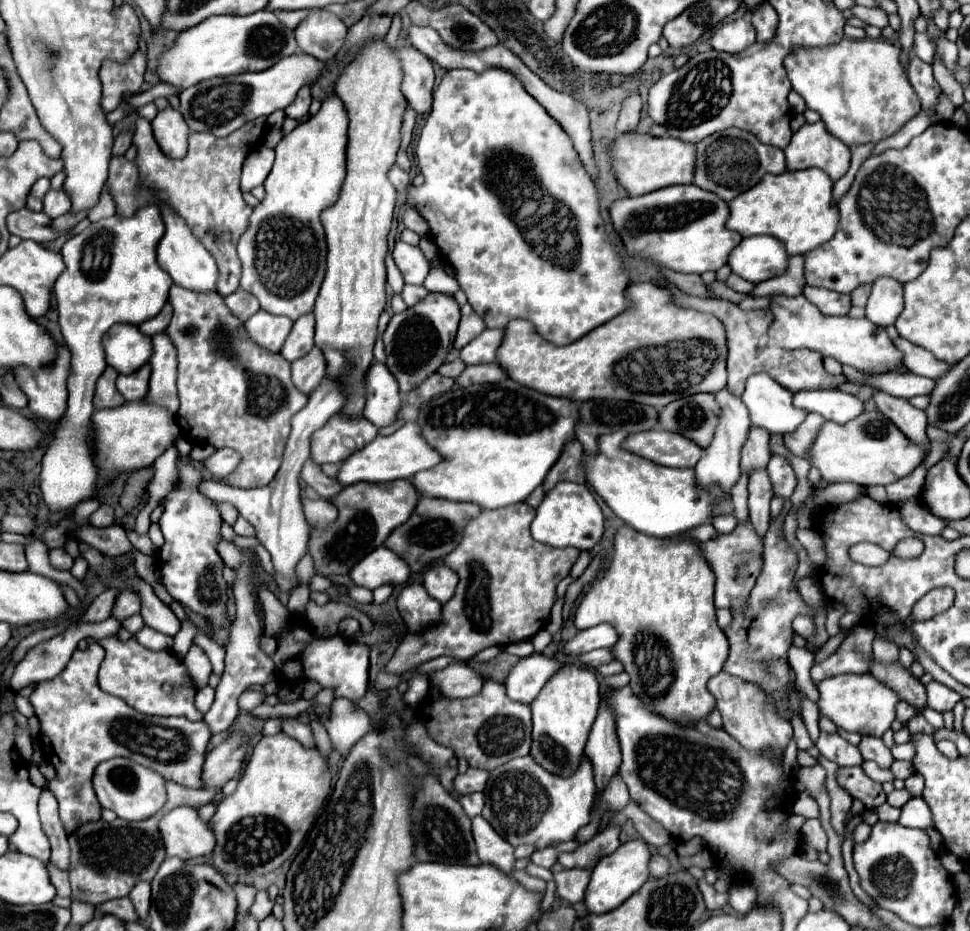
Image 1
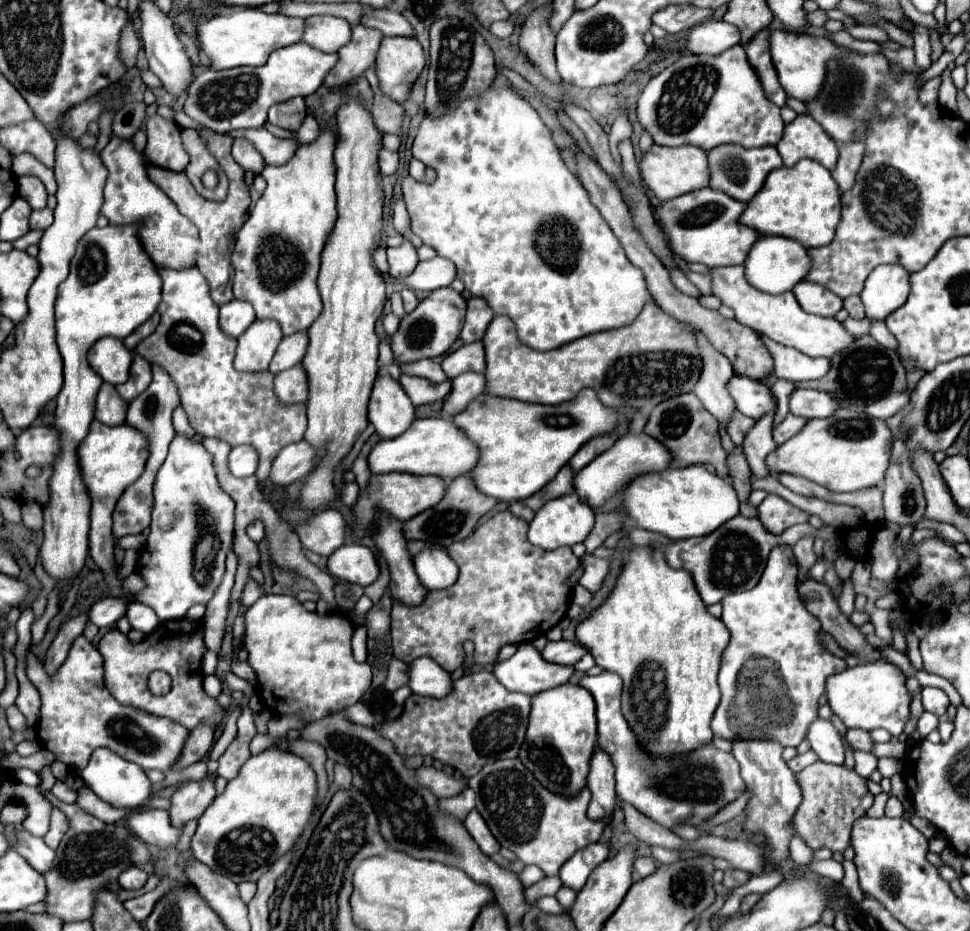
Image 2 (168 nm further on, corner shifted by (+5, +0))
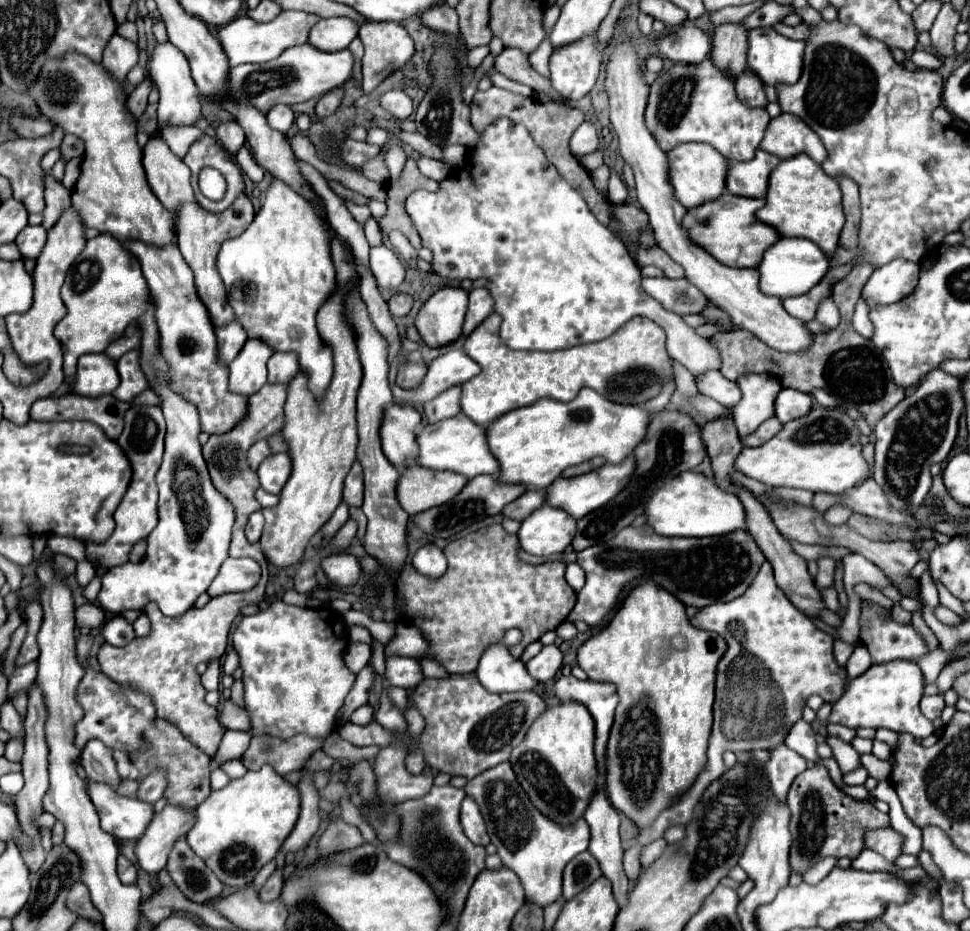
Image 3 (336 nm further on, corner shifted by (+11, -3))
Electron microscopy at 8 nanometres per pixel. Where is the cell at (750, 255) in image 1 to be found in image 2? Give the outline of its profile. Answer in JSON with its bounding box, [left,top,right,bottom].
[745,236,811,294]

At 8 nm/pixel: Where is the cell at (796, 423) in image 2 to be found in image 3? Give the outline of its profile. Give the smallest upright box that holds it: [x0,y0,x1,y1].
[743,417,783,447]

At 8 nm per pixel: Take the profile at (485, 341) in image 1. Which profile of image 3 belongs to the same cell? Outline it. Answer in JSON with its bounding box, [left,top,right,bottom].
[391,349,481,403]

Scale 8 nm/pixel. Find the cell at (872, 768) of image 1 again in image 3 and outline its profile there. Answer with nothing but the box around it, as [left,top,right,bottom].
[827,737,861,775]

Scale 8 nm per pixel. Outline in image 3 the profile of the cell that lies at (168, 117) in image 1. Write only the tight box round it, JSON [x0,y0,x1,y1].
[143,135,195,213]

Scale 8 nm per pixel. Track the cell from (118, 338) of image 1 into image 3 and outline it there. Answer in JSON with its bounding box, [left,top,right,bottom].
[75,353,119,397]

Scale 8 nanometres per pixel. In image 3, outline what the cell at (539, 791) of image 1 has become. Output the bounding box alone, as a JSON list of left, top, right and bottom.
[465,761,589,907]

